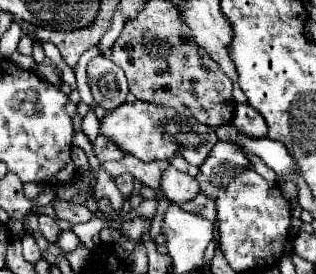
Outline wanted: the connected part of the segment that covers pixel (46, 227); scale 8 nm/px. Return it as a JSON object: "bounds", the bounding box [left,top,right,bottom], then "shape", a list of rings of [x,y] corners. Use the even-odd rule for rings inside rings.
{"bounds":[39,214,59,242],"shape":[[[41,214],[39,216],[39,228],[41,228],[41,232],[43,232],[43,236],[49,240],[49,242],[55,242],[57,240],[57,236],[59,236],[59,226],[57,226],[57,222],[53,220],[53,218],[49,218],[49,216],[45,216],[45,214]]]}

